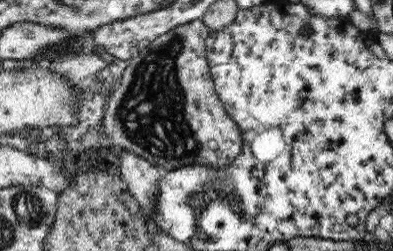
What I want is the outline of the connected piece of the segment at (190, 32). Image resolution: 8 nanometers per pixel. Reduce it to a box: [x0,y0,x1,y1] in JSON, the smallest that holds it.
[103,19,243,171]

